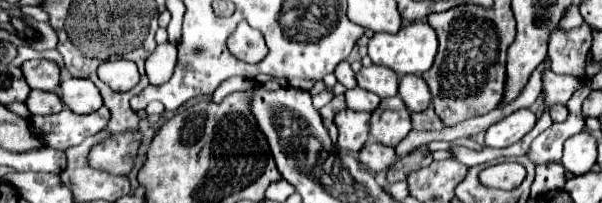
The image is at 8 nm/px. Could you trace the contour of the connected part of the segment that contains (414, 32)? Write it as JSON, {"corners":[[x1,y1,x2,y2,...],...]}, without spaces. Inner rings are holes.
{"corners":[[410,23,410,25,404,25,400,27,398,33,390,35,390,33,374,33,374,37,370,39,368,43,368,55,372,59,374,65,384,65,384,67,390,67,392,71,396,71,400,77,406,75,406,73,424,73,432,67,434,63,434,57,436,57,436,51,438,51,438,39,436,39,436,33,434,29,428,25,428,23]]}

